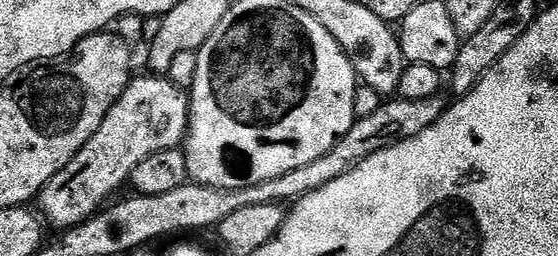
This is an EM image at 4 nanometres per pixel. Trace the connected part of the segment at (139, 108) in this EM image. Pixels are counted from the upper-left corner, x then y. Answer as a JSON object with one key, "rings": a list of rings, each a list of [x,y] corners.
{"rings":[[[144,75],[138,80],[137,77],[130,79],[107,118],[103,118],[99,130],[95,130],[79,154],[41,188],[40,215],[48,223],[50,220],[57,230],[74,228],[88,220],[110,199],[112,192],[126,187],[129,175],[139,162],[160,151],[176,148],[184,141],[189,131],[190,93],[175,86],[164,75]]]}

